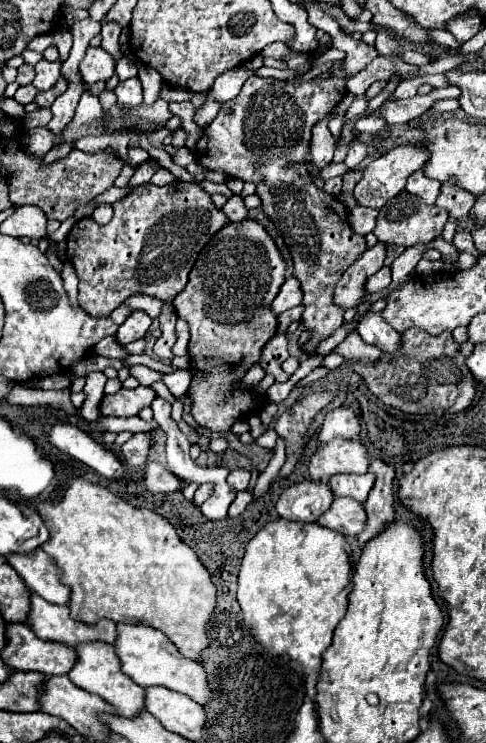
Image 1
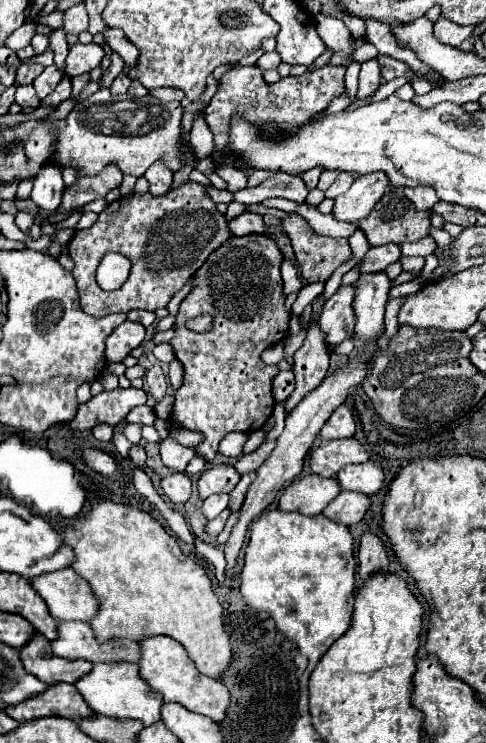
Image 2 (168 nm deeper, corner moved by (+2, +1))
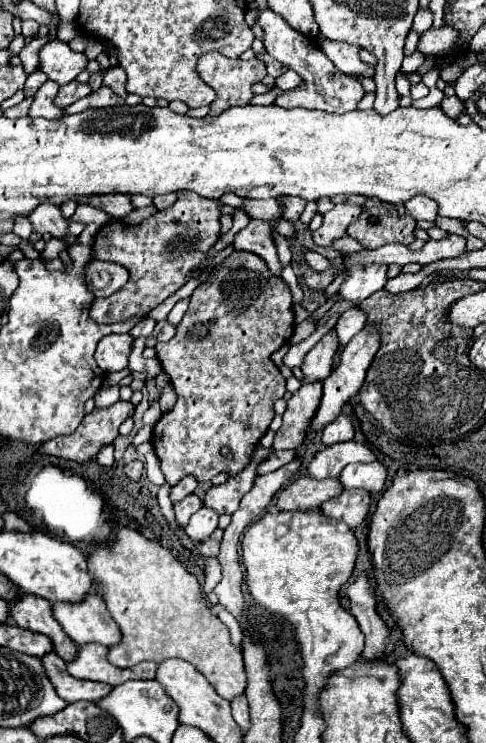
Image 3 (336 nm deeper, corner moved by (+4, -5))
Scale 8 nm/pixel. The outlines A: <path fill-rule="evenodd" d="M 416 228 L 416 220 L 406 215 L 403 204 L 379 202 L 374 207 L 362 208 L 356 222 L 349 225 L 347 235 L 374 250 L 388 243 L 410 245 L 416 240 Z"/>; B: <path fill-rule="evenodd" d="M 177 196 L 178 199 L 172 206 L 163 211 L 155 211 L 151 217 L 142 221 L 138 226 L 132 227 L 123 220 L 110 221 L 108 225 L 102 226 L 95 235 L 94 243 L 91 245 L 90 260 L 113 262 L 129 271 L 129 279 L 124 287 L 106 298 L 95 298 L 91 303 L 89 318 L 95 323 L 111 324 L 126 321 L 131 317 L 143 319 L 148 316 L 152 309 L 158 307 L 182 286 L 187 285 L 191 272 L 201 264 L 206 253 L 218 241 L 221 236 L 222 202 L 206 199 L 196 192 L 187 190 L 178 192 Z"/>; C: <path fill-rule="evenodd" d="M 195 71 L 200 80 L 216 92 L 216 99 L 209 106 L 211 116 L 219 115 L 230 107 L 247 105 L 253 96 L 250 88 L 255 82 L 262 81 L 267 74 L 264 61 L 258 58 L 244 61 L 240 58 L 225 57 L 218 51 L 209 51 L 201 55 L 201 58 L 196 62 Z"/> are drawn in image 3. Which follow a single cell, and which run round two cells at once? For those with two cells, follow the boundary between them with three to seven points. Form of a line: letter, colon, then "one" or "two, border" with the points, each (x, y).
A: one
B: one
C: one

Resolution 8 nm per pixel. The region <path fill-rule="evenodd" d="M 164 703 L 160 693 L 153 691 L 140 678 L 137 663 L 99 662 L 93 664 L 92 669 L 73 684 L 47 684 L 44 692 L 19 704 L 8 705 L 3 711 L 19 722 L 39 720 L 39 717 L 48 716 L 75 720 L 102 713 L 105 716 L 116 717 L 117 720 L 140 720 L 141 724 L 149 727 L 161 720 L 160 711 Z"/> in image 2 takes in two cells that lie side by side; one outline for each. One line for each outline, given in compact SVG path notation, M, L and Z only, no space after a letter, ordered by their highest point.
M120 661L93 664L92 669L73 682L73 685L94 713L116 717L117 720L140 720L146 727L161 720L160 711L165 703L164 698L140 678L137 663Z
M47 684L44 692L19 704L4 708L16 721L39 720L39 717L60 716L69 720L93 716L94 712L73 684Z

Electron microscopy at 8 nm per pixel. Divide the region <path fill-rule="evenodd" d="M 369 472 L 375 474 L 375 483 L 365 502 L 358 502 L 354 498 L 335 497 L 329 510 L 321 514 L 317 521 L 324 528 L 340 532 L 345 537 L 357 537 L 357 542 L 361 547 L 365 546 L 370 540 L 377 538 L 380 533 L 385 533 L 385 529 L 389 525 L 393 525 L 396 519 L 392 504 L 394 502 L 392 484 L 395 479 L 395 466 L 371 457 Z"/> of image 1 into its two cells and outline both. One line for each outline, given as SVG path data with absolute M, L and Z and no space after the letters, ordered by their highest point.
M371 457L369 472L375 474L374 487L368 493L364 506L367 515L366 527L357 536L357 542L361 547L370 540L377 538L380 533L385 533L389 525L393 525L395 518L392 495L395 466Z
M335 497L329 510L320 515L317 523L345 537L357 537L366 527L366 520L364 503L354 498Z

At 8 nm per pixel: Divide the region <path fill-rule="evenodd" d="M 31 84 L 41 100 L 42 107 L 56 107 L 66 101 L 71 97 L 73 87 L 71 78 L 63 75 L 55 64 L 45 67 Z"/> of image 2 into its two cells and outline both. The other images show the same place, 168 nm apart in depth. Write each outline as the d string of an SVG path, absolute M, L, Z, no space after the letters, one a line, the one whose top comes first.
M55 64L45 67L44 71L31 83L39 99L45 99L57 87L63 76L61 71L55 67Z
M63 76L61 81L59 81L57 87L47 95L45 99L41 99L40 105L42 107L56 107L62 101L66 101L68 98L71 97L71 90L72 90L72 82L71 78L68 76Z

